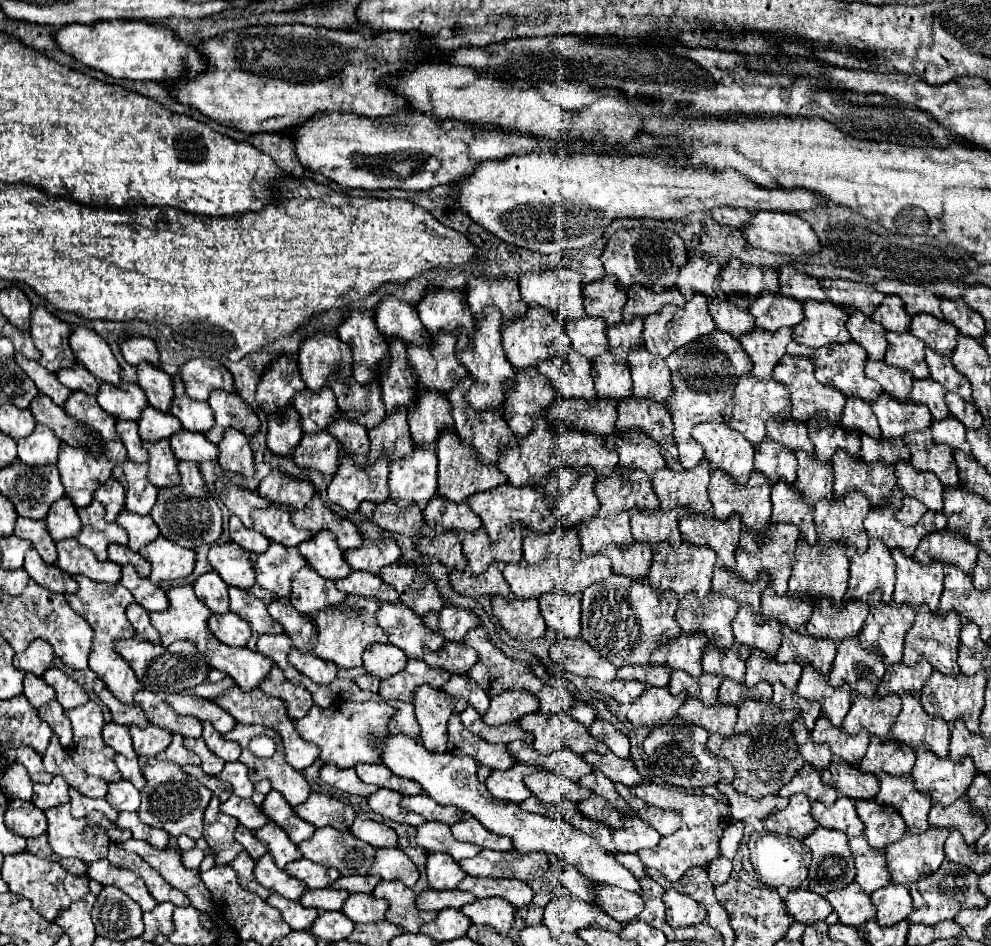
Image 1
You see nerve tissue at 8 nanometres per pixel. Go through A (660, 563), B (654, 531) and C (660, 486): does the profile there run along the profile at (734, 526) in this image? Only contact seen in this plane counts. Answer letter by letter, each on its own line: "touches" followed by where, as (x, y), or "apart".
A: touches (703, 545)
B: touches (678, 524)
C: touches (695, 511)

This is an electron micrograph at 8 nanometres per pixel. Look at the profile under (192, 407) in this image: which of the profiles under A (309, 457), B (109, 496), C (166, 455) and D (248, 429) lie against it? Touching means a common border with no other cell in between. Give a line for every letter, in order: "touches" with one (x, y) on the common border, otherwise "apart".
A: apart
B: apart
C: apart
D: touches (213, 416)

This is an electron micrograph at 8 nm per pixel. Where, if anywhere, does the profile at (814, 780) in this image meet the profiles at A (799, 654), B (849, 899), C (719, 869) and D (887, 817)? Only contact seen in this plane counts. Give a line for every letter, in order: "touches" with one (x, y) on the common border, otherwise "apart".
A: apart
B: apart
C: apart
D: apart

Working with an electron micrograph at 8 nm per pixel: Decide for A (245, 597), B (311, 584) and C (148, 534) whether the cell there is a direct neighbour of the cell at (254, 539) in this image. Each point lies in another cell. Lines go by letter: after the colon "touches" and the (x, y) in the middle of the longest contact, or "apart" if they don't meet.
A: apart
B: apart
C: apart

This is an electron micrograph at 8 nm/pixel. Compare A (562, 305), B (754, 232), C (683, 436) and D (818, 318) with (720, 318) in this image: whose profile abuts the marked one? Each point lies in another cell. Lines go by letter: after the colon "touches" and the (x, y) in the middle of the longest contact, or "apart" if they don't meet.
A: apart
B: apart
C: touches (727, 332)
D: apart

